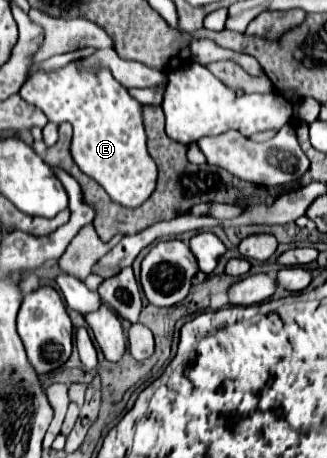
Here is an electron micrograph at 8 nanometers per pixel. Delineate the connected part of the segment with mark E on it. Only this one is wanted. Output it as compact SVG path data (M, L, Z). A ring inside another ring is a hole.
M67 65L55 71L35 71L19 91L21 99L41 109L51 123L71 123L73 125L73 139L77 147L71 147L71 155L79 169L95 179L109 197L125 207L139 207L149 195L155 191L157 181L157 165L147 153L147 137L143 131L143 105L129 95L129 91L109 73L105 67L87 69L83 65Z

